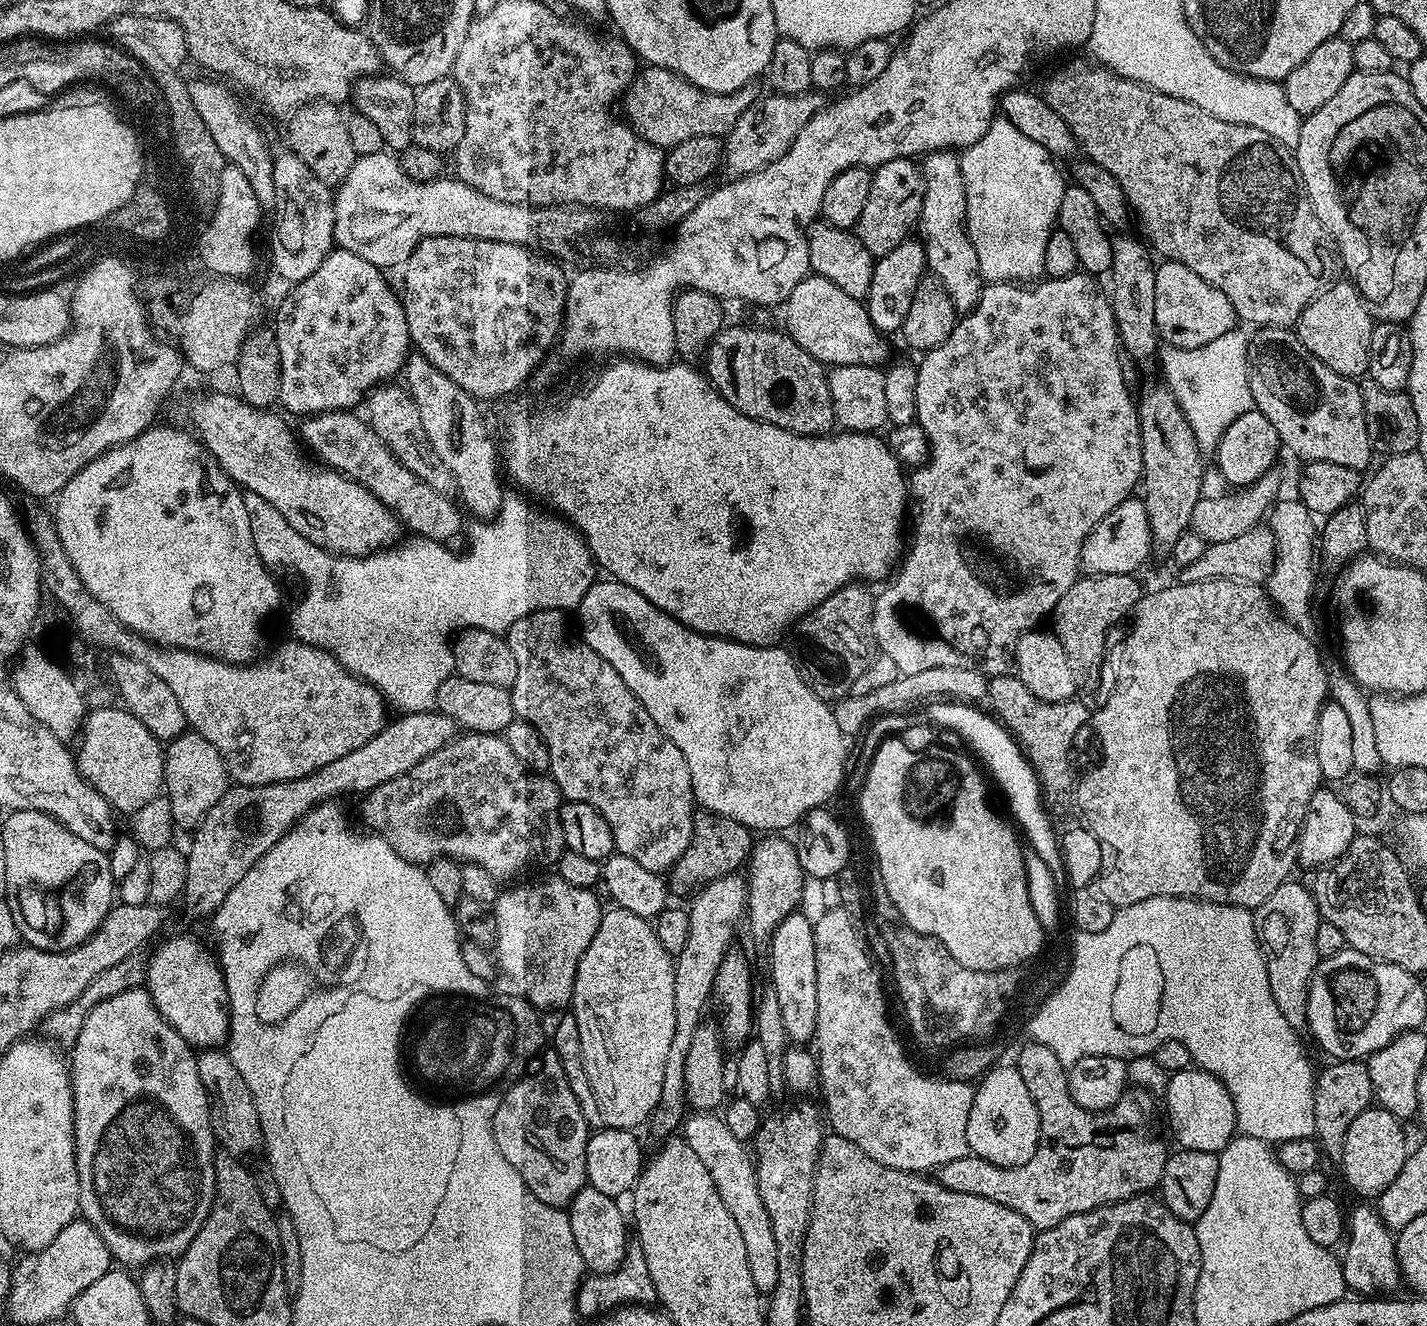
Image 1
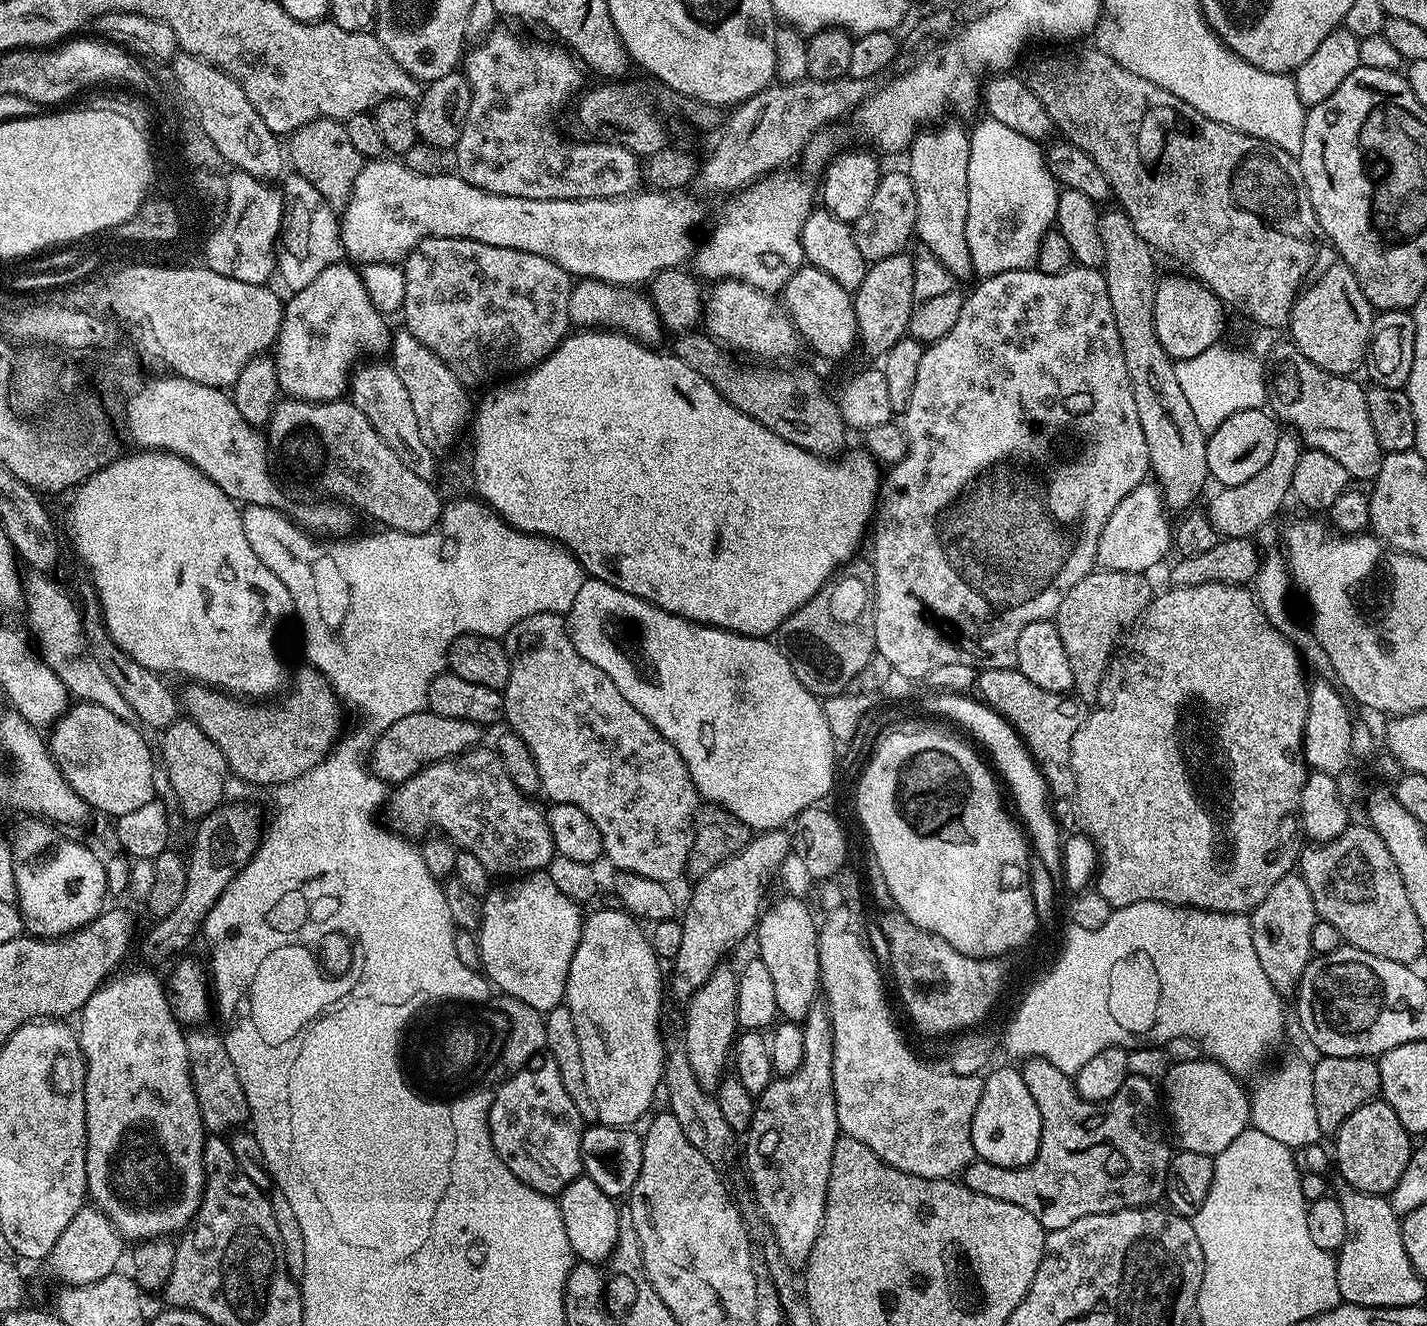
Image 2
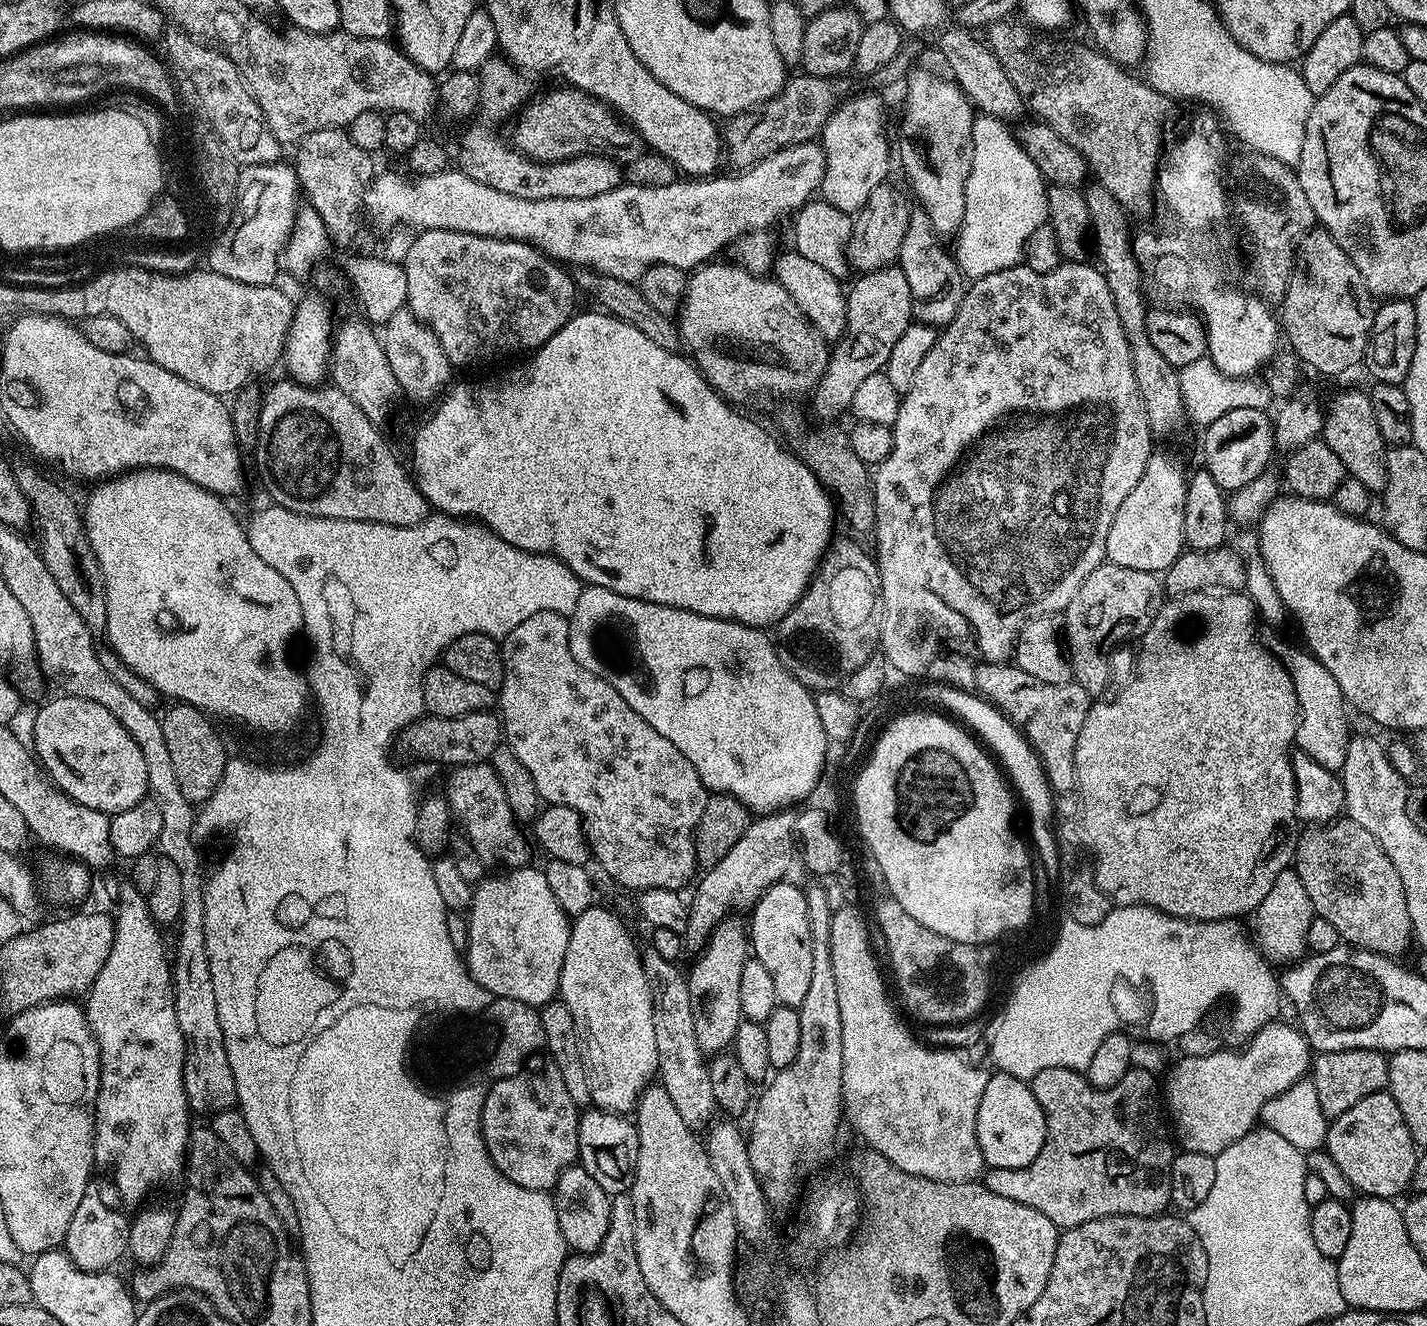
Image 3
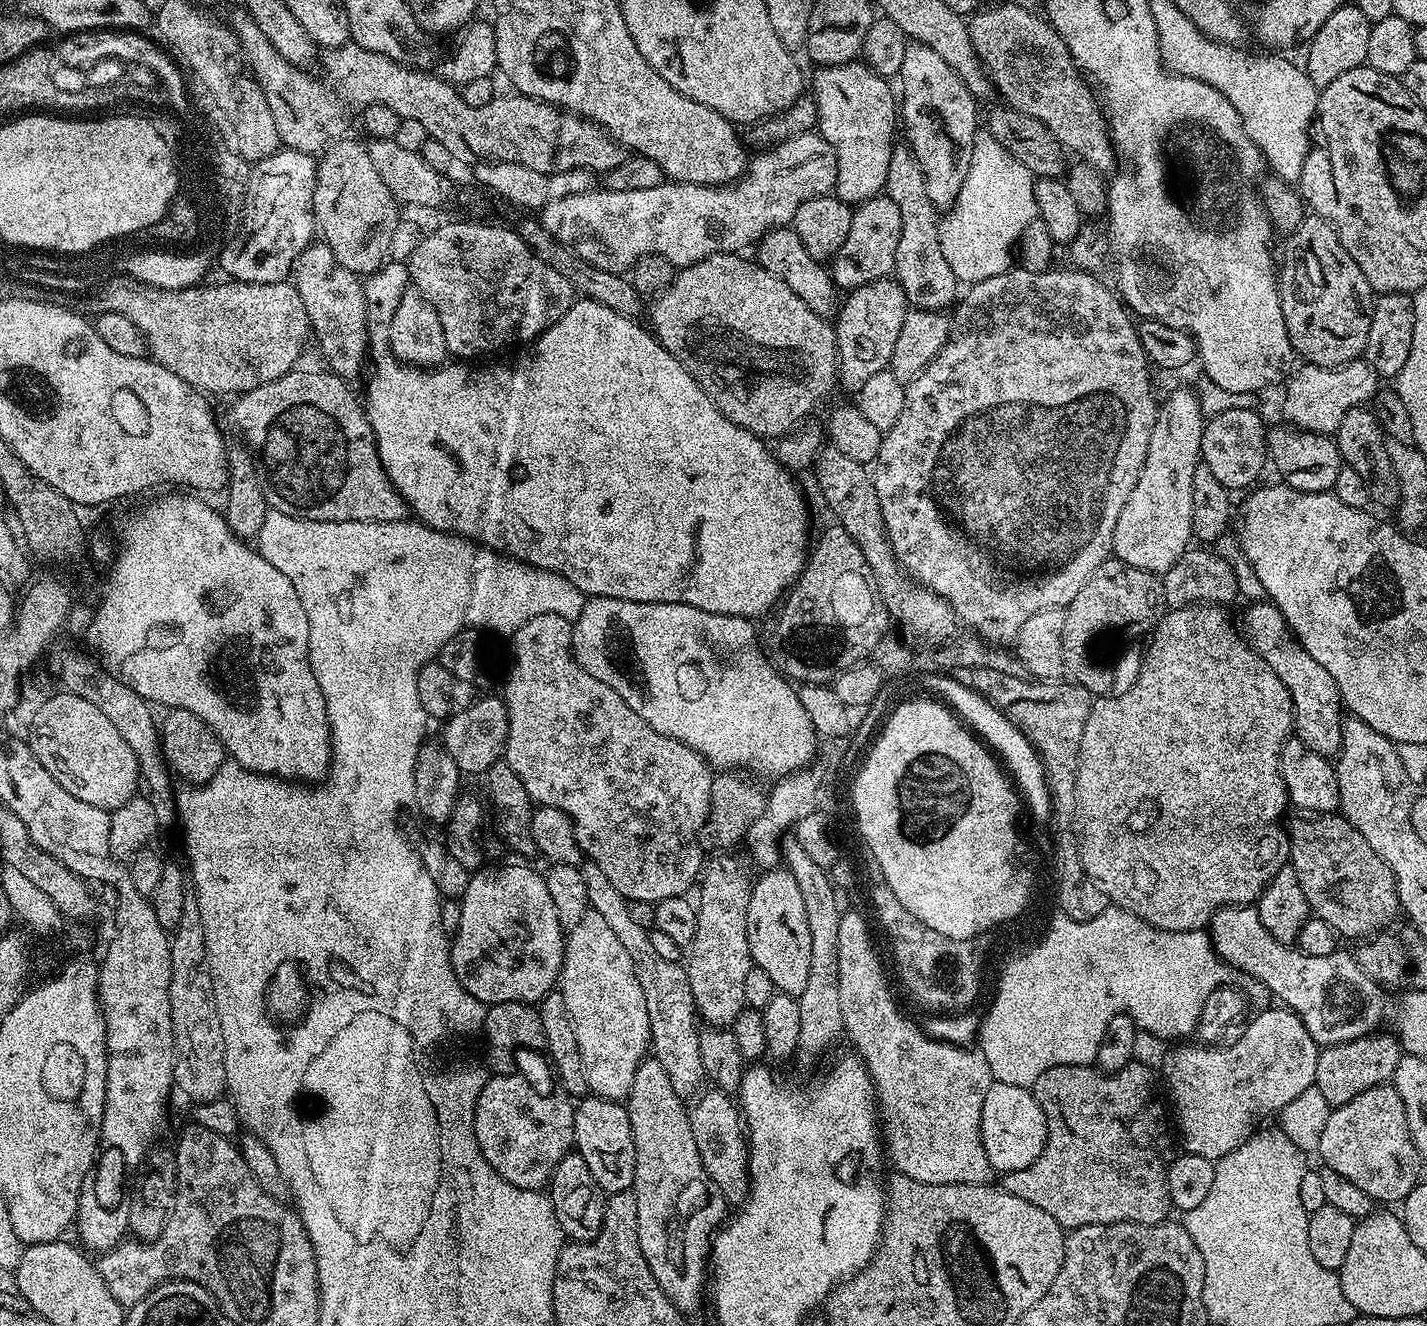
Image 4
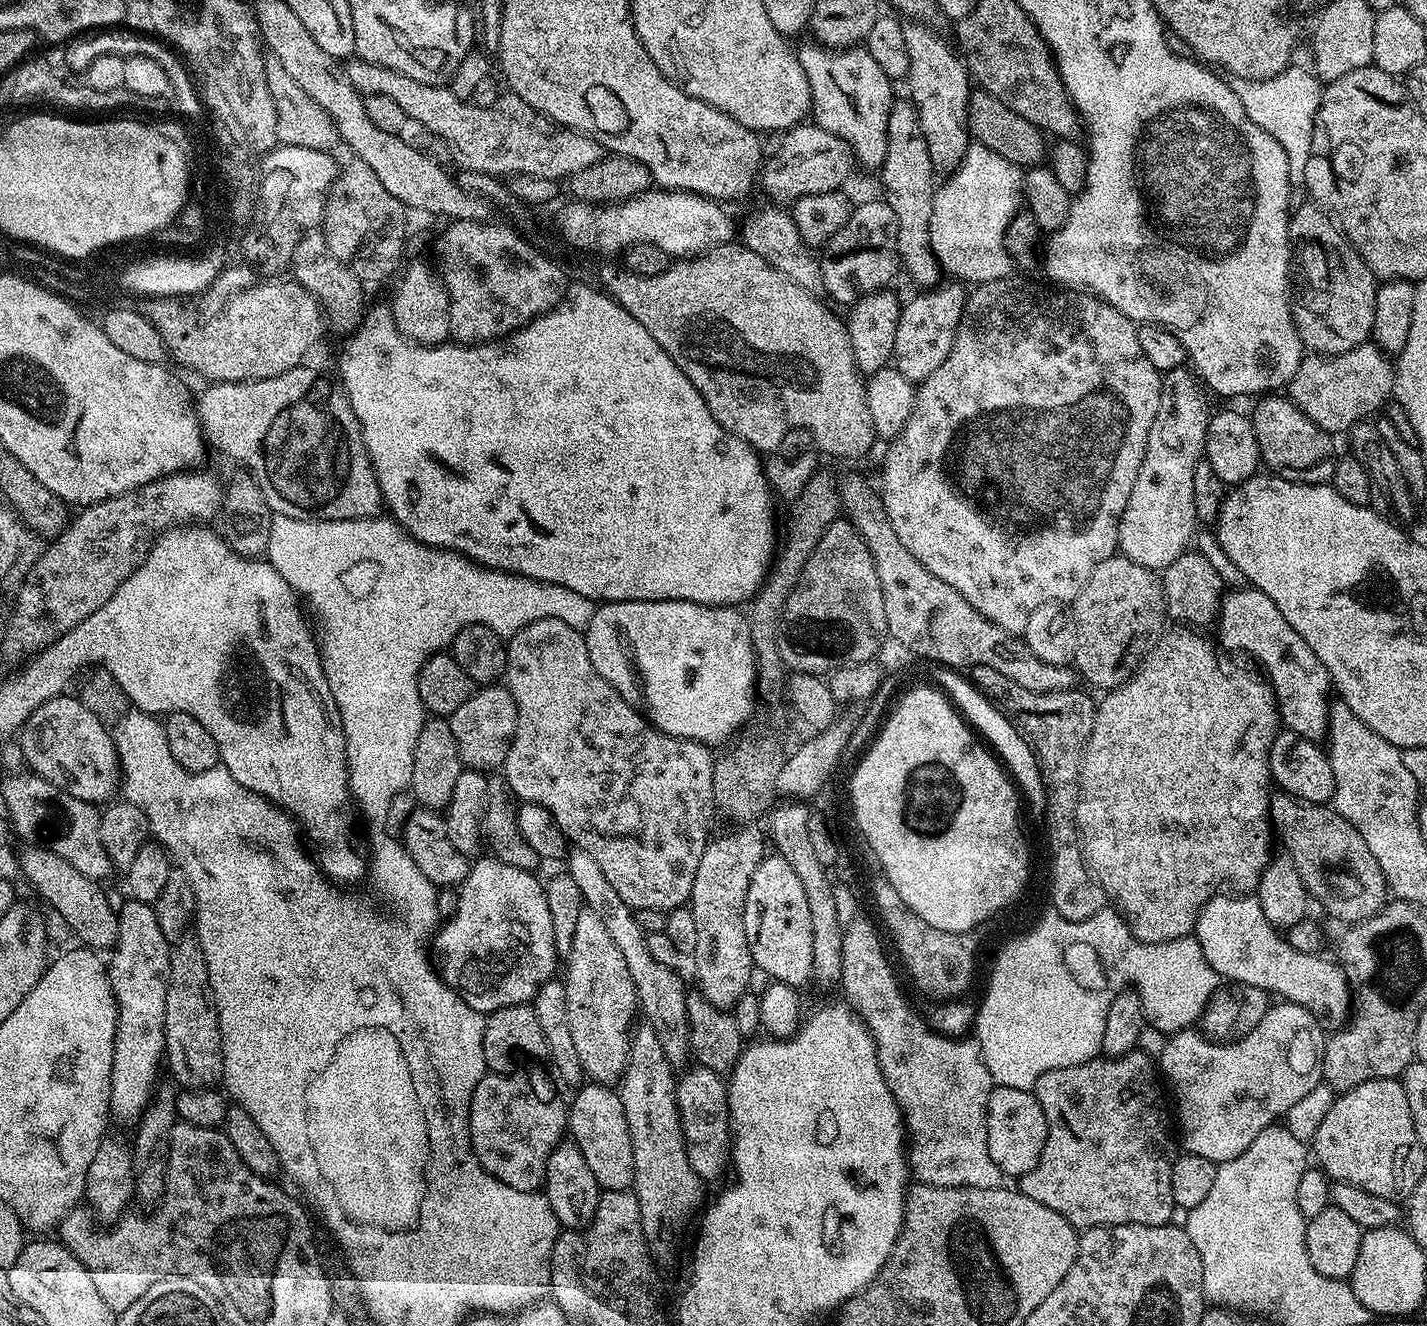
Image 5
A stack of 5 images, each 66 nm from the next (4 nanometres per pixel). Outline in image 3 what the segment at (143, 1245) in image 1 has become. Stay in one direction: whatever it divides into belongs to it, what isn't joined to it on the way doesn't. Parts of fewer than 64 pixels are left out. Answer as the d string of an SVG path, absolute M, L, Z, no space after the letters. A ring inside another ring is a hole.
M130 882L120 888L124 905L114 912L110 954L86 993L86 1015L100 1051L100 1085L94 1093L94 1154L96 1164L112 1168L112 1180L128 1204L139 1205L155 1184L179 1181L188 1163L188 1138L194 1127L184 1085L184 1039L176 1017L176 990L172 987L170 956L164 953L161 925L150 914L145 893Z

